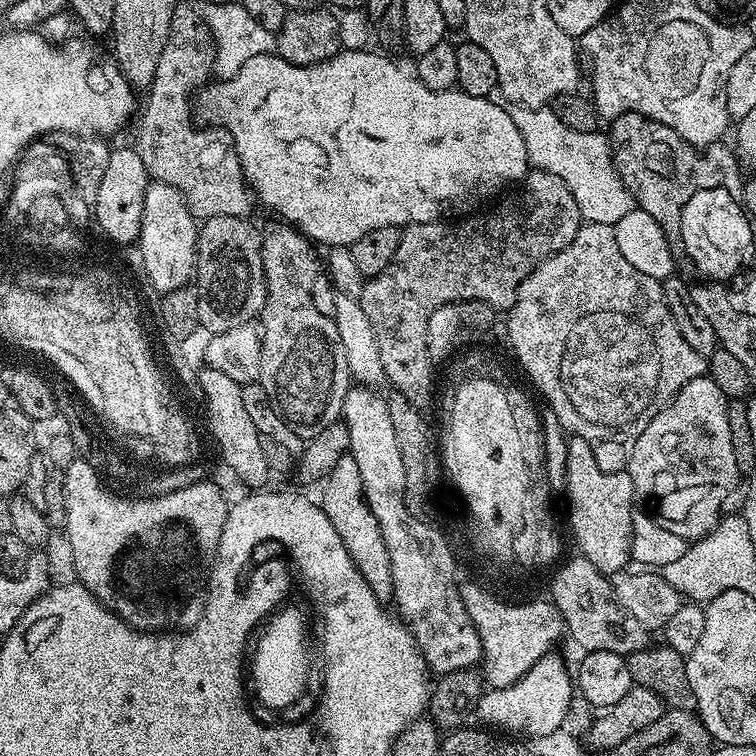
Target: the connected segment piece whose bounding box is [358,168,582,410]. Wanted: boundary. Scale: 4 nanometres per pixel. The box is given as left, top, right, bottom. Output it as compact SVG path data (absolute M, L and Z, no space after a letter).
M537 168L529 171L520 187L512 190L517 192L509 191L503 197L505 200L493 212L484 212L481 216L468 214L455 222L448 222L452 224L437 222L407 225L401 231L398 250L394 258L390 258L390 266L386 266L382 274L364 281L364 288L358 299L366 317L373 324L384 379L388 384L392 383L391 387L402 393L414 408L427 409L427 404L432 400L434 364L426 346L426 328L430 314L434 314L438 306L456 304L461 300L486 302L496 309L497 313L507 313L508 309L514 306L520 283L543 260L570 246L574 234L578 234L582 219L574 194L556 174Z

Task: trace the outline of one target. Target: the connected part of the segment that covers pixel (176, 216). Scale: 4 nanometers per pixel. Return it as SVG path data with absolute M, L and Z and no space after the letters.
M149 183L142 202L142 226L140 227L140 260L144 263L143 275L156 292L165 294L185 287L184 280L191 281L196 266L196 239L198 221L190 214L182 194L174 186Z

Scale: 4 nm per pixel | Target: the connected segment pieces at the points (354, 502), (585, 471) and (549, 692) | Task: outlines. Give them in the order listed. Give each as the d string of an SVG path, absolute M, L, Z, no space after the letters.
M351 454L338 458L334 470L319 485L318 503L324 509L326 518L338 532L342 546L350 554L354 566L366 578L370 590L374 590L376 599L381 602L392 600L392 575L390 574L390 554L386 554L386 541L382 539L382 530L378 530L378 520L370 514L370 506L362 490L362 473L358 471L358 462Z
M572 436L566 450L566 474L563 487L568 490L568 524L576 539L579 555L605 574L623 573L632 560L632 514L634 493L627 470L607 472L598 466L590 442Z
M549 654L534 662L534 666L530 666L530 670L526 670L526 674L518 678L518 682L505 688L485 691L476 707L475 719L480 719L479 723L489 729L516 738L539 738L561 731L565 727L564 719L568 716L572 696L574 700L574 676L569 669L568 672L564 669L563 658L556 655Z

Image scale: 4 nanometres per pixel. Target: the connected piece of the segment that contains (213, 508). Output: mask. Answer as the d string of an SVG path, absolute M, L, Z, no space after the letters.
M78 458L70 462L62 475L66 500L66 522L62 532L68 535L68 552L72 555L75 579L101 598L110 592L112 558L122 551L121 544L129 538L143 537L143 532L160 528L163 524L185 524L191 538L200 538L202 546L212 554L226 526L230 500L228 502L223 490L212 480L188 482L185 491L165 496L164 499L129 502L104 492L96 483L96 476L92 476L92 468L88 468L84 460Z

